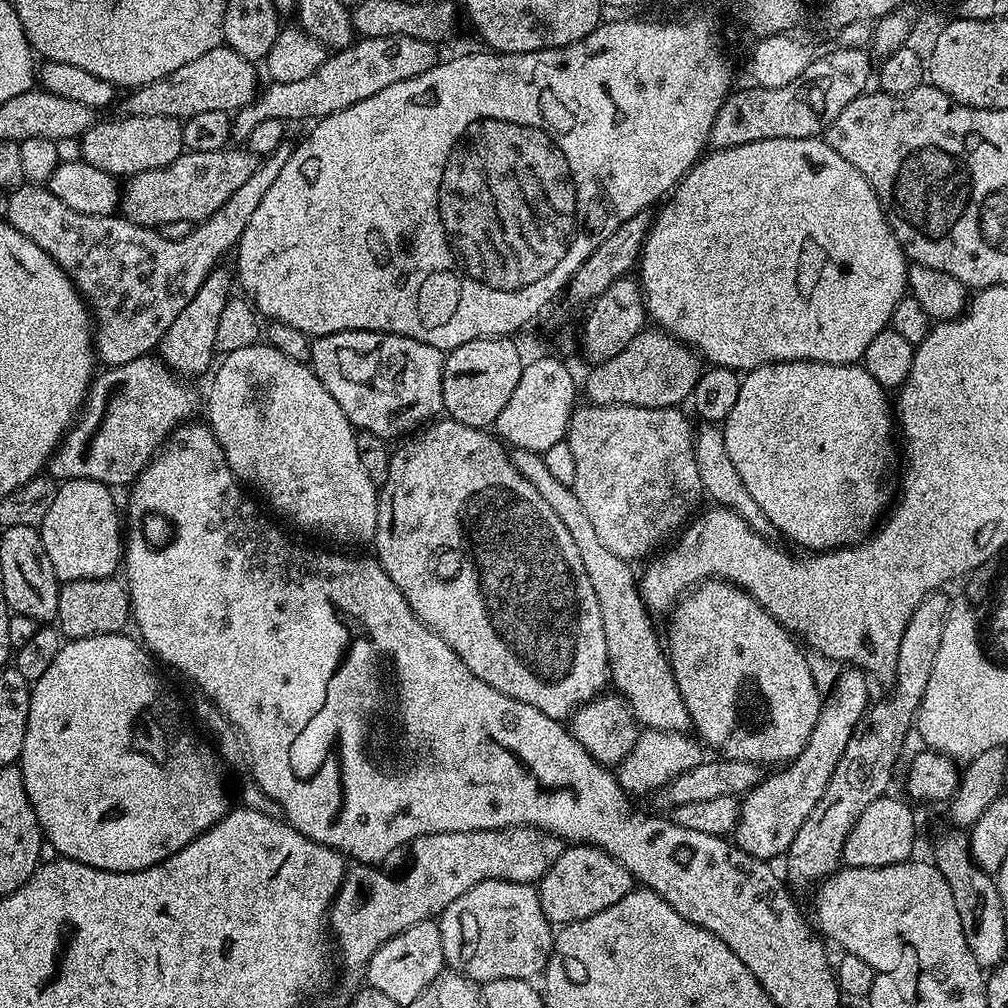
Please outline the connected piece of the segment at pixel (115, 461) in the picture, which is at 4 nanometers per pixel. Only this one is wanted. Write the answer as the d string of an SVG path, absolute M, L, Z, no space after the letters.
M155 355L139 356L134 362L114 364L103 371L88 385L84 407L46 465L47 475L57 482L93 480L109 486L131 485L172 431L189 423L196 407L201 407L195 390L187 388L187 383Z

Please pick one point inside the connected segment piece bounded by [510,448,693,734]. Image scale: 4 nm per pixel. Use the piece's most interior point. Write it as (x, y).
(638, 667)

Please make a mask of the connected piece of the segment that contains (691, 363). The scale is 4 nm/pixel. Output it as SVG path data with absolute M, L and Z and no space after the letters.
M645 330L635 336L622 350L606 362L589 367L588 377L582 380L582 392L594 404L629 404L643 408L675 408L683 405L691 397L694 386L702 371L702 360L687 344L676 339L670 332L663 330Z

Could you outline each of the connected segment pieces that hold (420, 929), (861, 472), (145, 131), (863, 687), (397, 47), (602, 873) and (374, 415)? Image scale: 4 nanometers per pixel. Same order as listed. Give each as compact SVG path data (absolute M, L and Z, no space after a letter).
M435 919L423 920L402 930L397 936L378 946L378 950L374 950L366 969L366 984L369 988L380 990L399 1006L405 1006L417 998L445 968L440 925Z
M782 360L753 368L741 379L738 402L734 402L734 410L730 410L728 417L722 421L726 450L730 454L730 462L734 462L734 470L738 470L738 478L746 482L746 490L750 490L750 498L754 498L754 502L762 506L762 514L770 518L770 522L781 537L789 536L794 543L804 547L801 549L818 553L834 548L847 548L849 544L859 544L877 527L885 511L884 475L887 474L888 463L892 460L894 408L888 396L886 389L878 382L874 382L874 378L870 378L870 374L859 363L831 364L813 360Z
M120 116L115 119L101 119L90 130L86 130L86 134L79 139L79 159L88 160L90 166L98 166L98 170L106 170L106 174L111 176L127 178L142 174L149 168L166 166L169 160L175 160L179 153L185 151L184 129L178 126L175 119L159 116Z
M855 666L841 671L831 692L823 697L814 734L810 734L802 754L773 771L776 772L773 776L772 773L765 775L762 783L740 800L740 817L734 833L736 847L769 862L775 861L775 856L783 857L787 853L790 842L794 842L794 834L798 834L802 822L810 818L810 810L818 806L818 798L822 798L826 782L830 782L830 774L834 774L834 766L838 766L842 750L846 750L846 742L850 742L860 719L870 707L868 683L869 677Z
M391 36L390 38L360 38L349 48L333 51L327 60L310 74L310 78L301 78L299 82L272 82L268 89L261 91L255 100L235 113L232 122L232 134L237 141L247 141L250 130L266 118L291 122L291 120L308 120L315 122L324 116L338 114L362 98L394 86L394 82L406 82L406 78L418 78L435 68L437 45L431 40Z
M577 843L565 847L558 862L554 862L554 866L550 866L550 870L546 870L538 882L542 914L546 914L548 923L553 926L573 924L582 918L590 918L590 914L598 914L598 910L606 910L606 906L622 902L622 898L626 898L633 887L634 881L626 866L622 866L600 848Z
M339 332L317 336L312 340L310 367L322 386L330 390L330 398L334 398L338 406L342 406L342 414L346 414L353 429L378 434L384 440L392 442L395 441L395 436L407 437L441 415L444 406L444 357L445 353L439 348L393 332Z

